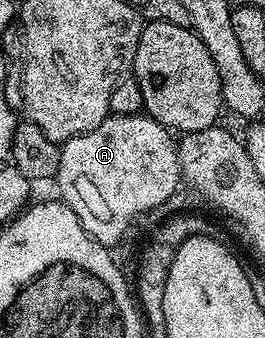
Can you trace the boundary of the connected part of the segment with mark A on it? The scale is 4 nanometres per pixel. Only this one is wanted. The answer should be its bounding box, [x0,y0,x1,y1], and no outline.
[57,113,181,247]

